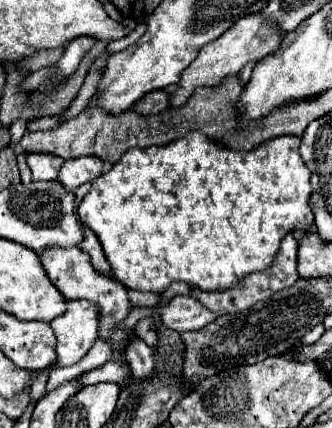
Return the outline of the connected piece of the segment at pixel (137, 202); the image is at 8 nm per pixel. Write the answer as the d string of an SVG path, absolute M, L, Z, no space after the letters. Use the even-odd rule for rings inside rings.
M190 131L188 135L176 139L168 145L162 145L162 147L128 149L128 153L124 153L120 157L120 161L116 165L112 165L112 169L108 173L102 173L92 183L92 189L88 191L88 195L84 197L84 201L78 207L78 217L84 225L88 225L98 235L114 277L126 289L164 293L172 281L184 281L188 285L204 289L204 291L224 291L224 289L238 285L238 281L242 277L246 277L248 273L264 271L266 267L270 267L280 249L280 241L284 239L284 235L288 235L292 231L308 231L312 227L314 213L308 205L308 199L312 193L310 169L304 165L302 157L298 153L298 147L300 147L300 137L284 135L284 137L276 137L268 143L262 143L260 147L256 147L252 151L230 151L230 149L224 149L224 147L212 143L208 137L204 137L204 133Z

